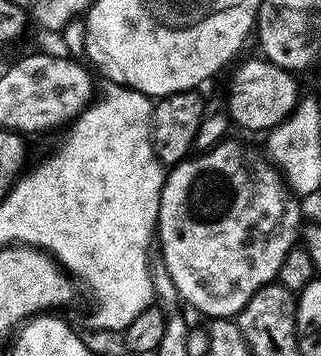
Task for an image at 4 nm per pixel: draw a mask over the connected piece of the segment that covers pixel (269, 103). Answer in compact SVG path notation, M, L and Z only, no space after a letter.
M262 57L243 63L235 71L231 84L227 87L227 104L225 110L230 122L247 131L266 133L277 126L301 98L299 87L295 84L296 76L292 72L268 63Z

